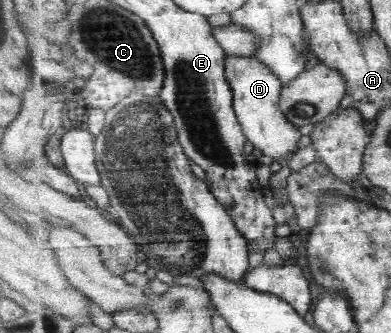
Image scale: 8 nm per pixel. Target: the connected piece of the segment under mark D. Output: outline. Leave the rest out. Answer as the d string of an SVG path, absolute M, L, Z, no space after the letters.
M233 55L226 56L226 77L234 91L234 109L236 114L239 115L239 122L242 123L242 129L247 138L254 143L263 155L278 157L291 154L288 157L288 162L291 162L292 156L299 150L297 148L299 148L301 132L299 131L299 126L295 126L286 117L286 114L283 114L280 106L284 86L282 78L275 74L267 63L257 57L238 57Z

